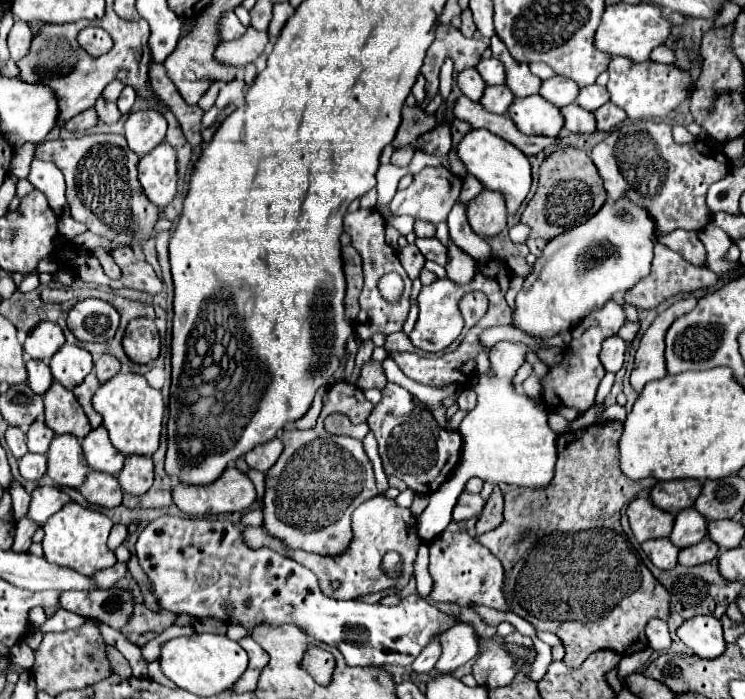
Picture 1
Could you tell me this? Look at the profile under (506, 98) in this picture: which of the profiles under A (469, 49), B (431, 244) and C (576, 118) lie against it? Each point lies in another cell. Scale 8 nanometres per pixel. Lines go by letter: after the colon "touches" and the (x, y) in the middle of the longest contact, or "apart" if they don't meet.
A: apart
B: apart
C: apart

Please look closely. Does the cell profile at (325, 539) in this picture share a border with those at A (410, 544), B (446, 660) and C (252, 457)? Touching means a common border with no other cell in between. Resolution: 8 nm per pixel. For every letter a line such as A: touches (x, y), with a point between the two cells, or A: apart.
A: touches (314, 551)
B: apart
C: touches (281, 452)

